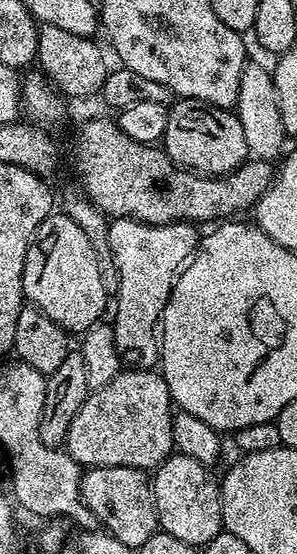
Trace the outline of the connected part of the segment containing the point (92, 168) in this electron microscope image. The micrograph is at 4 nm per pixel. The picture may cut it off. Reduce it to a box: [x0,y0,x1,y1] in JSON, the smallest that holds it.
[74,119,276,226]

